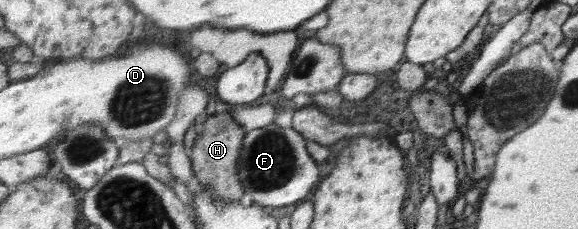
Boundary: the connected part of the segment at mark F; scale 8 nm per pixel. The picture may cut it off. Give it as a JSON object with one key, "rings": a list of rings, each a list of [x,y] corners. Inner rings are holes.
{"rings":[[[275,123],[246,132],[241,156],[238,160],[239,170],[237,171],[239,171],[239,177],[241,177],[242,187],[247,189],[247,194],[249,194],[253,204],[267,207],[270,210],[281,208],[281,206],[289,206],[289,204],[294,207],[295,202],[299,202],[301,198],[305,198],[309,194],[309,190],[319,180],[319,168],[307,152],[306,142],[306,137],[302,133],[293,128],[281,128]]]}

